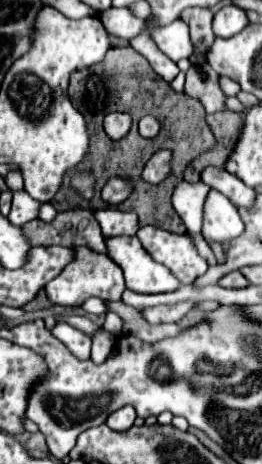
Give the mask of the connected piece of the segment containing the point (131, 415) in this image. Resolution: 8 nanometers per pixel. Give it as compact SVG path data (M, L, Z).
M122 407L122 409L114 411L114 413L108 417L106 425L108 425L110 429L114 429L114 431L126 431L126 429L130 429L130 427L134 425L134 419L136 419L134 407Z

